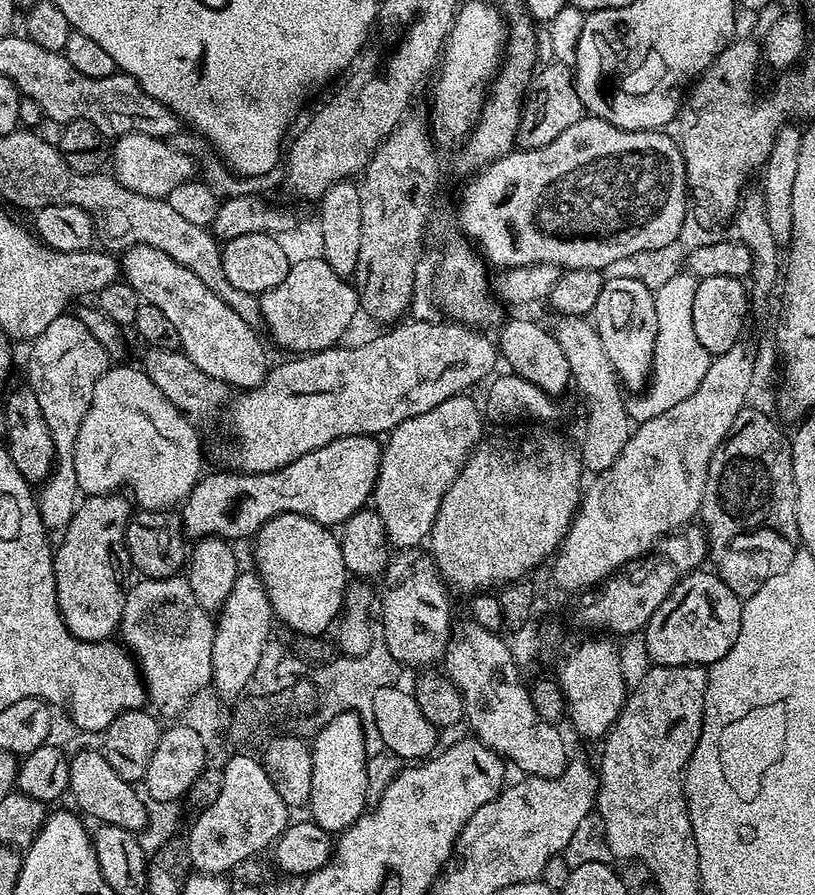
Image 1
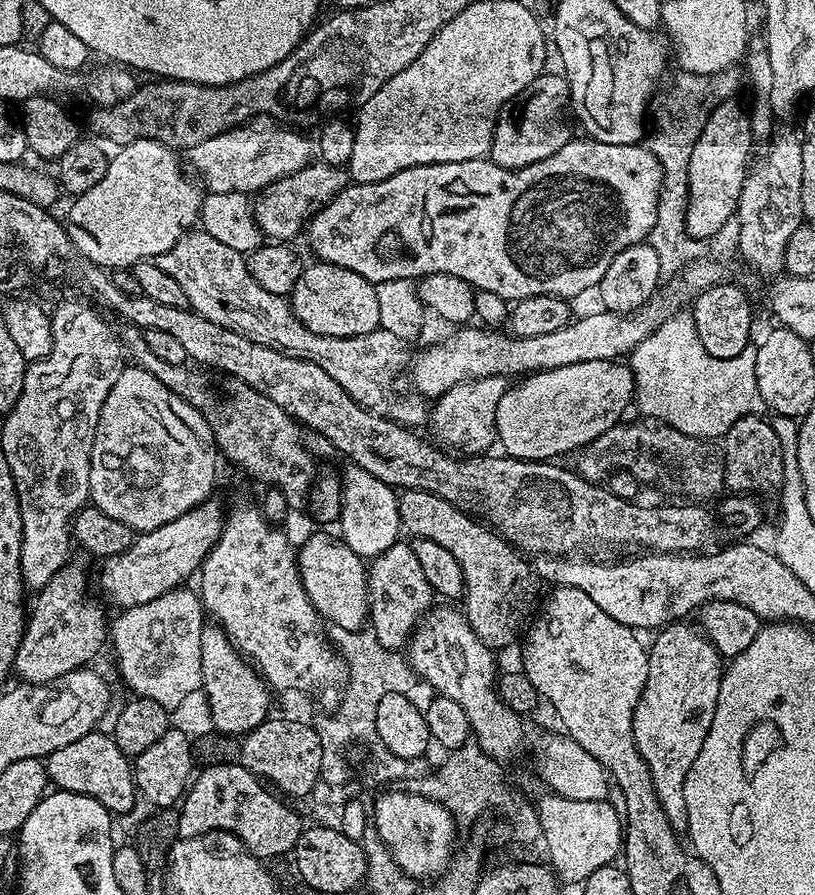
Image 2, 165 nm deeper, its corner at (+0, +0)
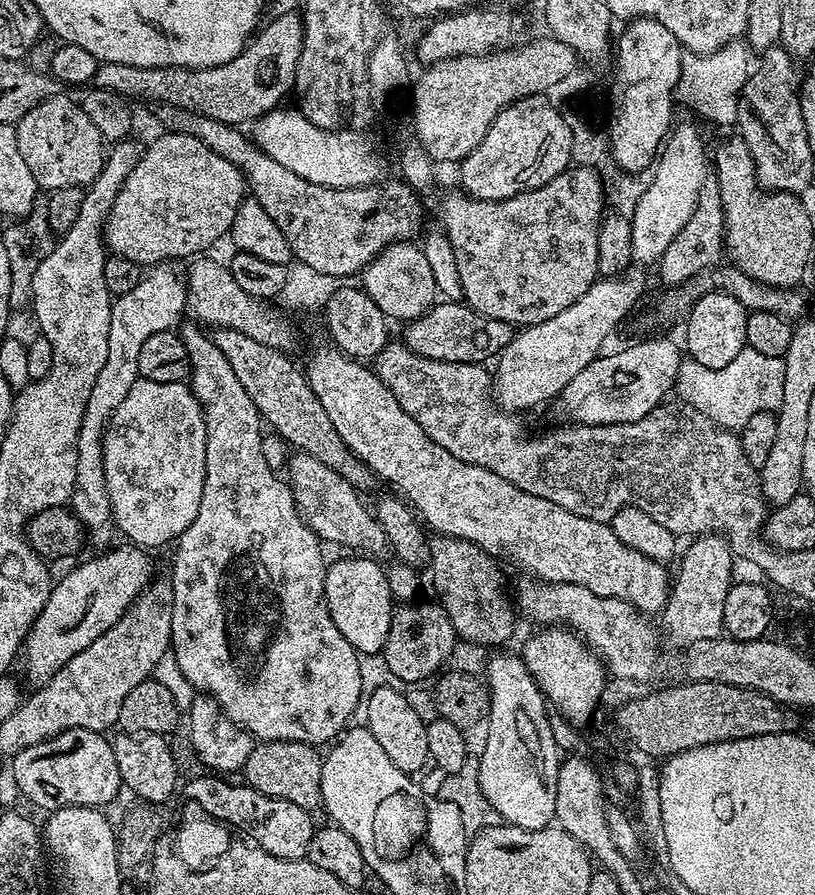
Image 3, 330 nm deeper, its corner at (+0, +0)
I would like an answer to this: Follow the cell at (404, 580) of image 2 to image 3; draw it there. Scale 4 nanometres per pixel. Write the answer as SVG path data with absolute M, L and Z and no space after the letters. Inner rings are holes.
M436 602L420 603L400 606L393 611L390 634L386 634L386 646L382 653L384 666L388 667L404 686L416 686L424 682L422 680L427 676L435 677L449 663L451 652L458 641L446 610Z

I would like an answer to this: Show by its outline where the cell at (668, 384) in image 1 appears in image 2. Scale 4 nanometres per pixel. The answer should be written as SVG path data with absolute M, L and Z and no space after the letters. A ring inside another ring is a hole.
M677 310L666 317L662 326L658 326L658 330L654 330L654 334L650 334L650 338L646 338L646 342L639 344L631 354L630 367L636 383L635 411L640 411L644 415L641 417L649 421L677 428L679 432L693 436L695 440L719 441L730 430L730 426L734 426L734 422L753 411L752 403L757 403L755 354L755 347L749 346L733 360L714 358L714 354L710 354L706 346L702 346L702 338L698 338L698 326L694 326L691 311Z

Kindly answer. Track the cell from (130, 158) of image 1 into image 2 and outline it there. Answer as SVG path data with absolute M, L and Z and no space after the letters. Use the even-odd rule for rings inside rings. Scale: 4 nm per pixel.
M258 116L239 128L226 130L226 134L210 138L210 142L198 142L198 146L187 149L186 164L193 173L196 171L200 175L199 183L208 192L259 194L278 178L313 163L314 144L304 136L307 135L303 131L277 124L268 116Z

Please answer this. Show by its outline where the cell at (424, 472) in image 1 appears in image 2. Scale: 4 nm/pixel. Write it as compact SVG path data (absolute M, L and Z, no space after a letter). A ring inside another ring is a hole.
M487 376L477 380L467 380L438 397L430 410L430 429L441 440L441 445L460 454L484 454L491 444L497 443L496 411L498 398L510 387L509 381L502 376Z

